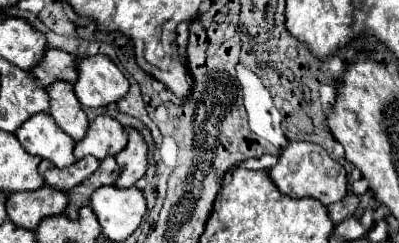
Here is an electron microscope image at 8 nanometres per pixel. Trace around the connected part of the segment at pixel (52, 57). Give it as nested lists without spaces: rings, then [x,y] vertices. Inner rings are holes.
[[[52,48],[46,52],[44,60],[30,70],[44,88],[48,88],[52,82],[66,80],[66,82],[76,82],[78,78],[78,62],[76,56],[58,48]]]

